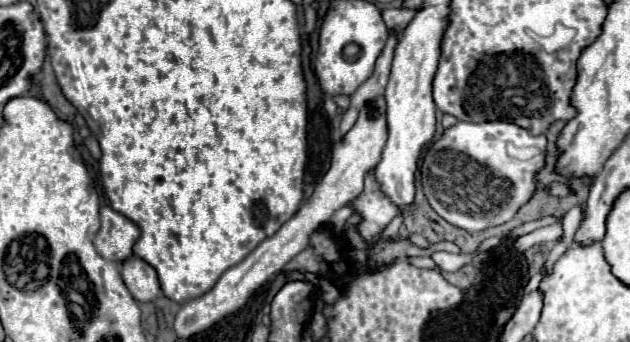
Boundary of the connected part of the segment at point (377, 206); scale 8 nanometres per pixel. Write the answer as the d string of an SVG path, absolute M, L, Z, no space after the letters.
M372 171L366 177L364 191L352 203L352 207L356 213L360 213L364 217L364 221L360 225L360 233L368 243L372 243L372 237L376 233L380 233L380 229L384 225L388 225L388 221L392 221L392 217L398 213L396 205L392 205L388 201L388 197L384 197L384 193L380 193L380 189L376 189L376 181L372 181Z

